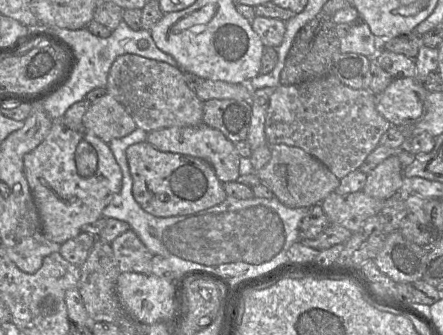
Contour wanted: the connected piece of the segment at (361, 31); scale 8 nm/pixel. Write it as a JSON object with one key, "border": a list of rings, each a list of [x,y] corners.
{"border":[[[360,20],[352,24],[345,37],[339,38],[339,51],[341,54],[361,54],[371,61],[374,60],[376,52],[382,49],[383,43],[384,41],[375,37],[369,26]]]}

